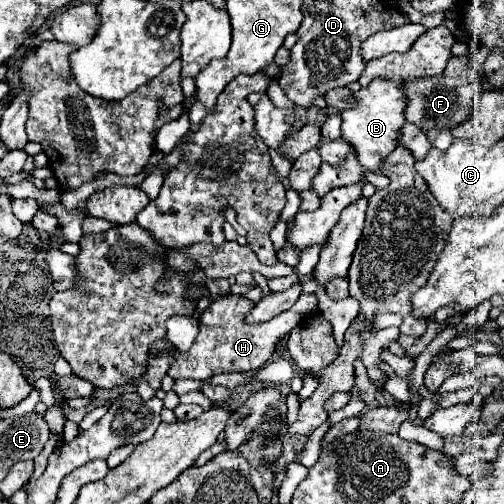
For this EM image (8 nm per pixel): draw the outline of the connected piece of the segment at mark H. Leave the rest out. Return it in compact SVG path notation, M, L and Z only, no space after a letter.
M232 294L218 296L214 304L198 316L200 332L190 350L178 352L168 340L160 340L152 344L148 352L160 352L160 350L172 352L172 364L166 372L170 378L208 380L222 372L248 372L248 370L258 372L272 358L274 350L290 334L290 330L296 328L296 324L300 324L304 314L312 314L318 308L318 300L314 294L302 294L300 300L296 300L296 304L290 310L282 312L280 316L274 316L264 324L244 324L248 308L252 308L252 302L244 302Z

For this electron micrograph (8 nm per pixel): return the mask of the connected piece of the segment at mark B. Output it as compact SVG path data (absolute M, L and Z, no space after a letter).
M372 80L368 88L362 88L352 94L352 98L346 98L350 108L342 110L342 134L340 138L352 146L352 152L356 152L356 160L360 164L376 174L382 174L380 164L384 164L386 156L396 148L396 140L400 134L400 128L404 126L404 108L406 108L406 96L400 86L400 80Z

